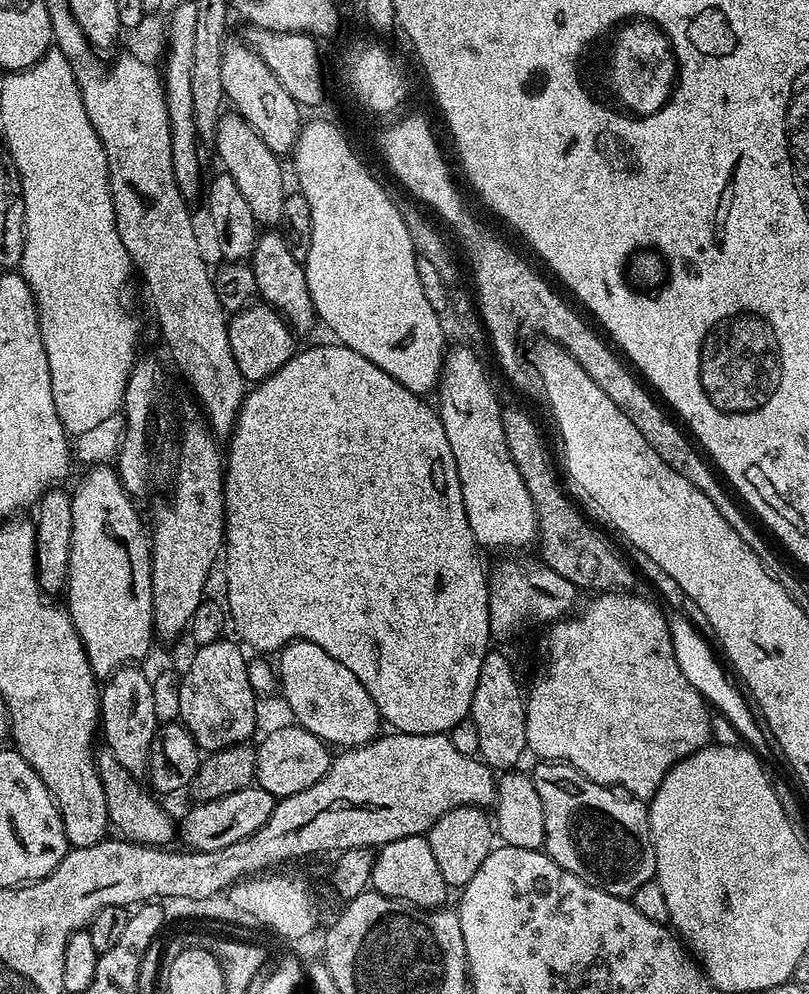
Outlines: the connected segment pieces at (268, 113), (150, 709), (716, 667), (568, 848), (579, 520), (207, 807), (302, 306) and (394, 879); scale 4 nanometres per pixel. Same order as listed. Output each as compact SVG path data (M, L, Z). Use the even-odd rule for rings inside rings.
M228 38L224 41L222 90L227 103L236 107L233 109L256 131L258 138L262 138L262 142L266 142L266 146L274 150L276 156L287 157L287 152L289 155L295 149L302 127L301 105L290 98L286 86L282 86L278 78L274 78L274 70L270 70L270 66L266 66L266 62L262 62L262 58L243 39Z
M126 664L103 681L100 688L100 723L102 740L114 750L114 758L140 778L148 771L151 743L154 742L158 721L154 714L154 690L152 676L144 673L136 664Z
M679 614L673 615L669 619L668 629L673 643L674 658L677 659L678 666L681 667L682 674L685 675L686 680L702 694L704 700L719 715L730 718L731 725L738 730L741 741L744 741L753 752L760 756L769 755L771 751L765 729L759 724L753 707L750 704L749 706L746 704L748 700L745 693L734 682L733 685L726 676L726 674L728 675L727 669L722 668L723 663L719 660L713 645L710 642L709 645L702 636L704 634L694 627L688 619Z
M569 764L537 765L530 775L542 798L542 814L546 814L543 851L553 862L598 890L625 898L655 877L654 842L645 801L594 782Z
M505 407L503 413L506 446L510 446L514 466L518 466L518 474L522 474L522 482L526 482L526 490L530 490L530 498L534 502L539 559L550 566L554 574L562 574L562 578L574 582L577 590L589 588L592 594L603 594L631 589L628 587L632 584L632 572L628 569L627 562L616 553L615 546L568 501L567 494L560 489L560 480L556 477L552 456L540 437L539 426L520 408Z
M258 786L243 788L234 794L226 794L222 798L214 798L213 800L201 800L193 803L189 807L188 813L178 824L178 836L185 840L187 847L193 852L213 852L214 850L222 850L222 846L230 846L234 842L242 842L247 840L250 834L254 834L266 822L266 818L270 818L270 814L274 810L277 797L270 795L266 790L262 790Z
M264 230L257 235L250 257L250 267L259 299L275 308L288 321L293 333L301 334L300 332L308 332L312 327L317 327L316 307L306 286L303 263L294 258L294 254L288 249L287 239L279 231Z
M407 836L379 845L372 867L371 887L384 896L405 900L407 904L414 904L418 908L441 907L444 899L450 895L448 884L442 878L442 870L438 870L438 862L434 862L430 842L424 836Z

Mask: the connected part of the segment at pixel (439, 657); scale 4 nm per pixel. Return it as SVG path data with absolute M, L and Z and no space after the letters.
M332 342L333 344L320 344L317 348L301 347L270 378L259 381L256 388L247 393L244 397L244 405L240 407L240 413L236 419L236 426L232 429L230 439L226 444L226 463L224 465L224 547L222 549L222 568L224 564L224 588L228 591L228 600L226 599L226 612L230 617L230 624L236 627L235 635L249 649L257 648L257 653L268 654L264 652L279 653L280 649L291 644L293 640L305 640L314 646L322 646L326 654L338 658L346 670L351 670L354 678L366 686L366 694L374 698L374 706L378 706L381 721L385 725L389 724L389 729L405 732L406 734L447 734L451 732L458 722L469 719L472 711L472 699L474 698L474 686L478 686L478 674L482 670L482 662L486 654L490 651L490 614L488 613L488 577L489 573L484 572L484 564L480 561L481 553L478 551L478 545L474 534L470 530L470 522L466 518L466 506L462 506L462 486L458 482L458 466L454 462L454 454L450 450L450 441L446 439L446 430L440 421L440 413L435 407L427 404L427 399L421 398L417 393L406 390L402 382L398 382L386 370L374 366L370 358L362 358L354 350L350 350L345 344Z

